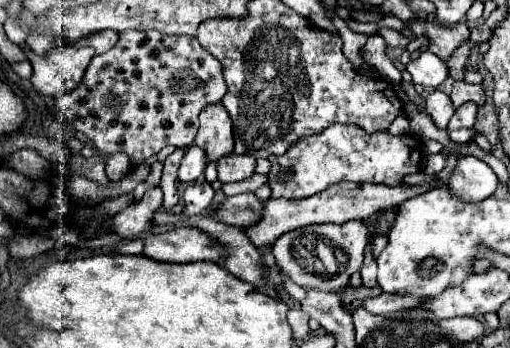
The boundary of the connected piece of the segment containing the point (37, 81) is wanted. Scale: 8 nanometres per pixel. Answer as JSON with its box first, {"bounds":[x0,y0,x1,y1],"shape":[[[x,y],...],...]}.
{"bounds":[22,47,94,95],"shape":[[[30,47],[22,49],[26,59],[32,63],[32,85],[34,91],[42,95],[62,95],[72,91],[82,81],[82,73],[86,71],[86,63],[94,57],[90,47],[54,47],[46,55],[36,55]]]}

